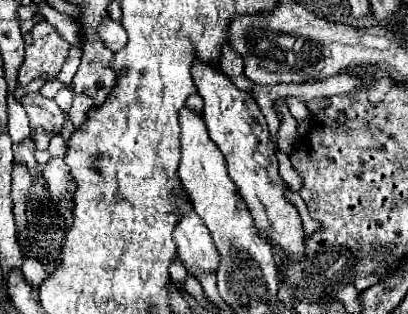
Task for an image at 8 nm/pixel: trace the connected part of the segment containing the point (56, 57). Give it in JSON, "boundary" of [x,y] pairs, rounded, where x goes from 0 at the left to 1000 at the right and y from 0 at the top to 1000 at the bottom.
{"boundary":[[[93,70],[59,127],[61,178],[44,229],[47,271],[64,274],[103,239],[132,252],[167,178],[172,140],[142,115],[123,70]]]}

